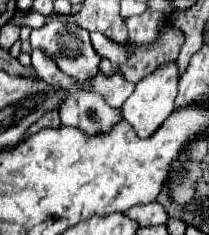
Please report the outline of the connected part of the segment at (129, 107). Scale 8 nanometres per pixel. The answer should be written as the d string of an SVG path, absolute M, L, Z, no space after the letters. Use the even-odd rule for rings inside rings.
M174 62L160 66L154 74L146 76L144 80L140 80L136 84L136 90L132 92L132 96L122 106L122 116L134 128L138 138L152 136L162 126L162 122L172 114L176 92L178 92L178 68L174 66Z

